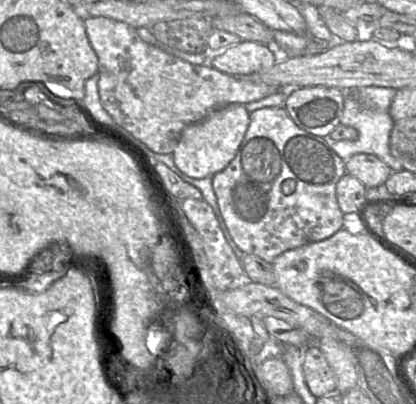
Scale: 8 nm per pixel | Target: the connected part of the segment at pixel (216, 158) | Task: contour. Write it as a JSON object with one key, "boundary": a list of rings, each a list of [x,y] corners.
{"boundary":[[[232,104],[209,113],[199,122],[182,131],[172,153],[175,165],[194,179],[212,177],[222,171],[235,157],[249,126],[250,113],[243,104]]]}

